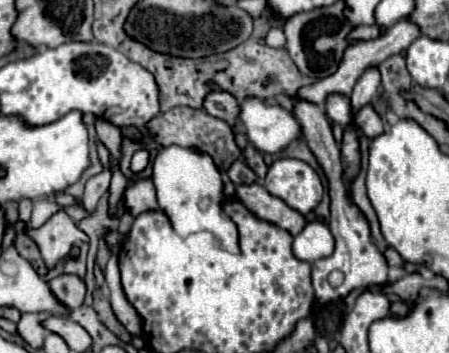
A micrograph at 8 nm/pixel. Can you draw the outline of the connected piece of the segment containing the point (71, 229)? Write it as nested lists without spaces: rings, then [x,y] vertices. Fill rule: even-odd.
[[[64,209],[56,211],[38,229],[26,227],[26,235],[38,245],[48,267],[52,267],[56,261],[62,261],[74,243],[80,243],[82,237],[88,237]]]

